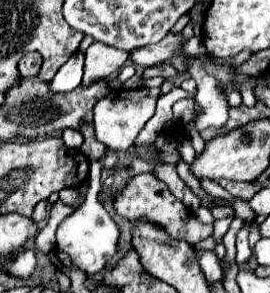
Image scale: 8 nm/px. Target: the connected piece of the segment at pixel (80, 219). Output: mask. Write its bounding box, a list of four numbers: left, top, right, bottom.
[57,161,119,276]

